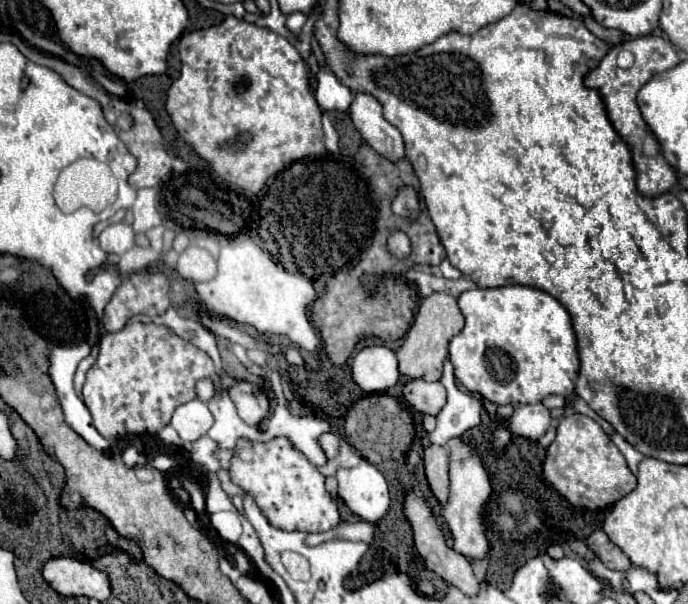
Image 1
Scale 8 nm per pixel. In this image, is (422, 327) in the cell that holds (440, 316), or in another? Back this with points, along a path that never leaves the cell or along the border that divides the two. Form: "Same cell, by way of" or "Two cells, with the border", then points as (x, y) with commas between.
Same cell, by way of (433, 327)

